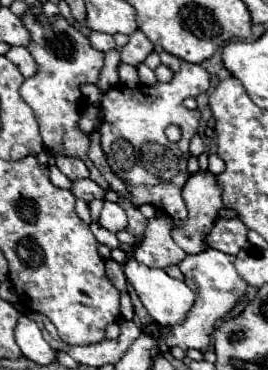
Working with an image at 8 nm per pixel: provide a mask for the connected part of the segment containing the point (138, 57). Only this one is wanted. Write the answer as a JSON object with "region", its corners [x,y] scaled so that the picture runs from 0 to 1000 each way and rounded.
{"region":[[[504,81],[481,97],[481,114],[444,135],[451,168],[489,178],[519,178],[563,141],[571,141],[571,114],[526,81]]]}

